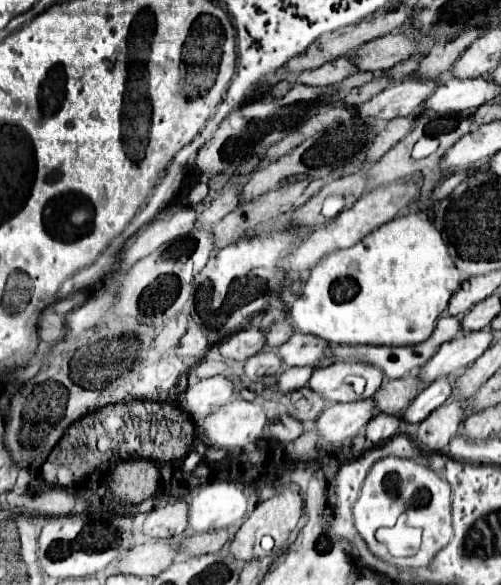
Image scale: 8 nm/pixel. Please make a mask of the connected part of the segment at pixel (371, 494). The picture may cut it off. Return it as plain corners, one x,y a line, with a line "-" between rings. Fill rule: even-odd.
386,456
372,466
352,512
354,512
356,528
360,536
366,540
370,552
396,566
418,568
418,566
426,566
436,556
436,552
442,550
452,540
450,502
452,502
450,484
442,480
434,470
410,458
-
398,520
420,532
418,540
412,540
412,546
406,544
404,554
400,556
392,554
386,542
376,540
376,532
380,528
392,528
398,524

